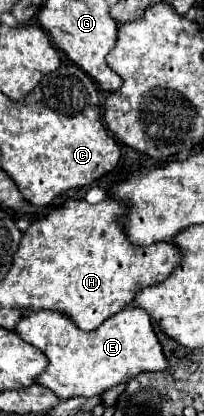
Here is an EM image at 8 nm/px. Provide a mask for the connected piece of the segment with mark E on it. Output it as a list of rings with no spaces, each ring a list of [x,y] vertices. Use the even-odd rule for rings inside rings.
[[[127,307],[93,331],[81,331],[69,315],[59,311],[29,311],[17,323],[17,333],[47,355],[49,367],[39,375],[37,383],[55,391],[59,399],[95,397],[141,373],[169,369],[149,315],[141,307]]]

